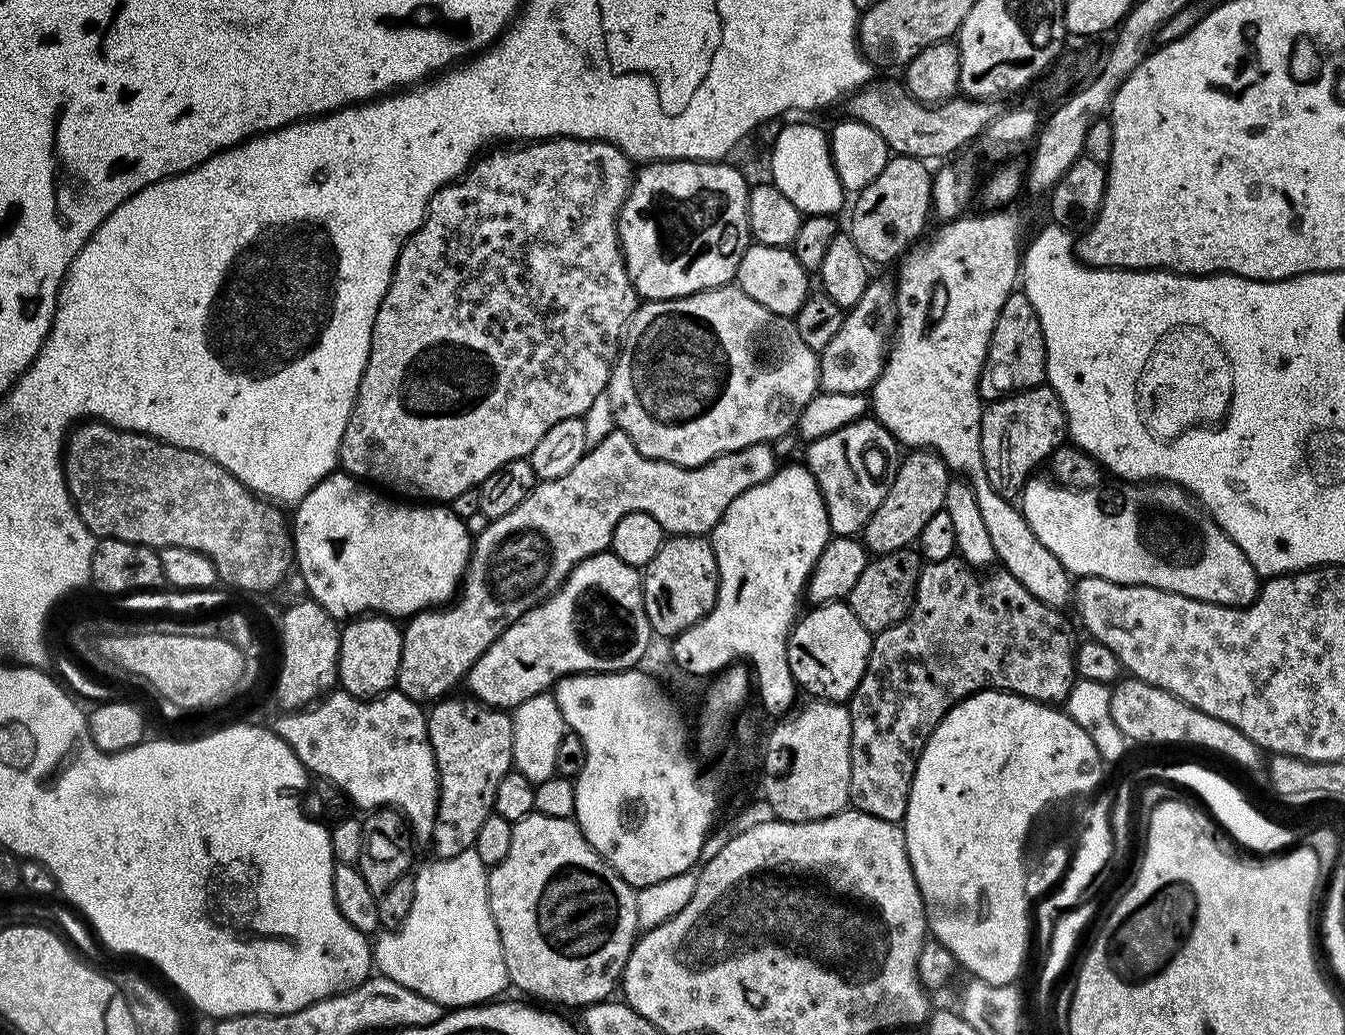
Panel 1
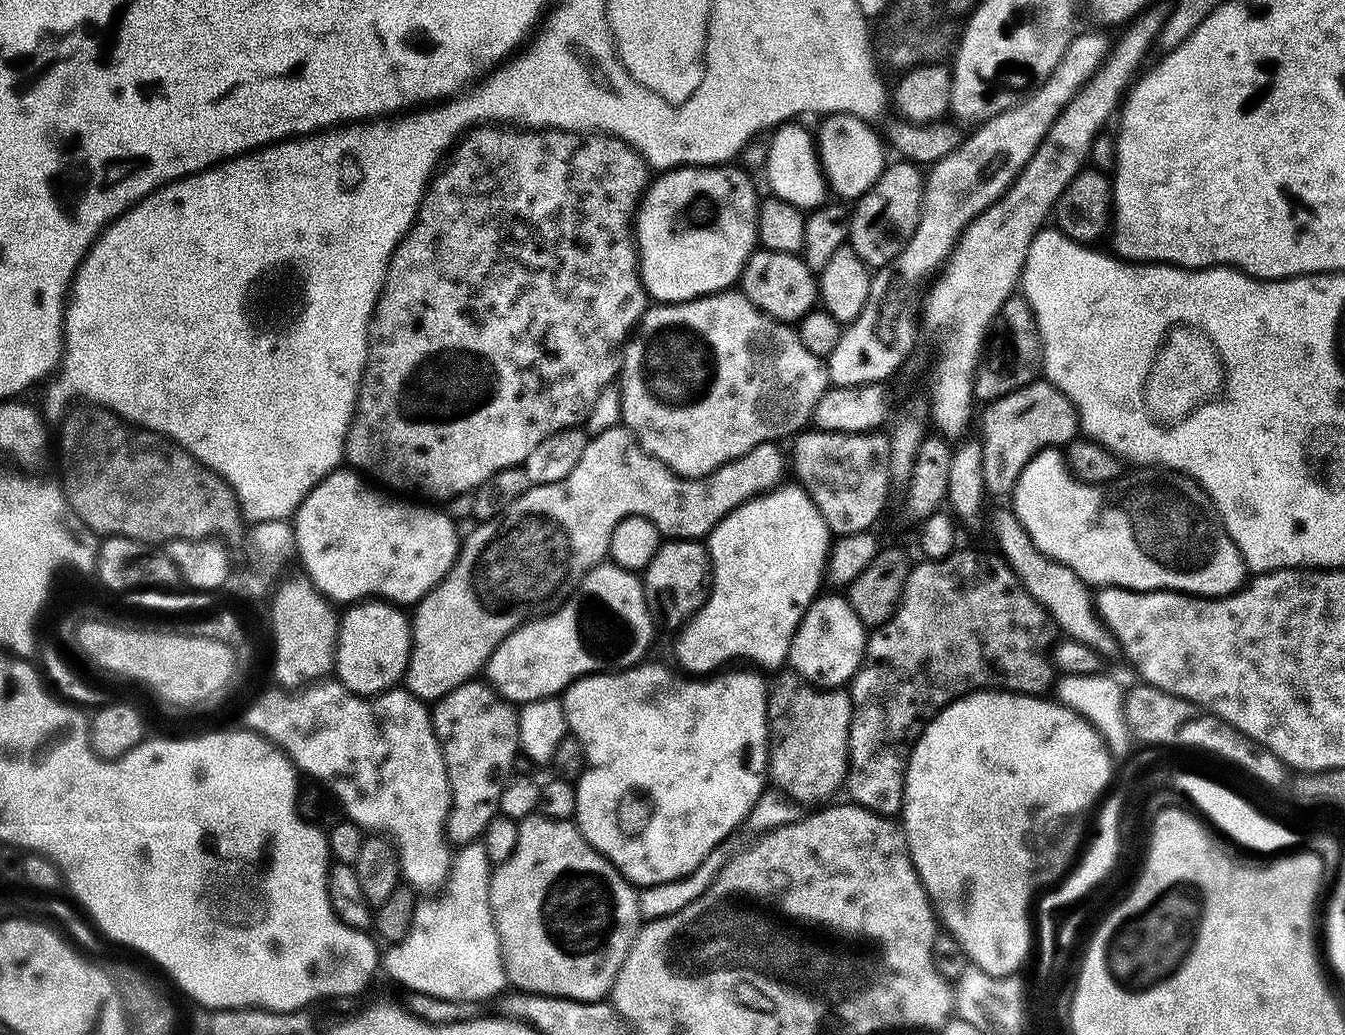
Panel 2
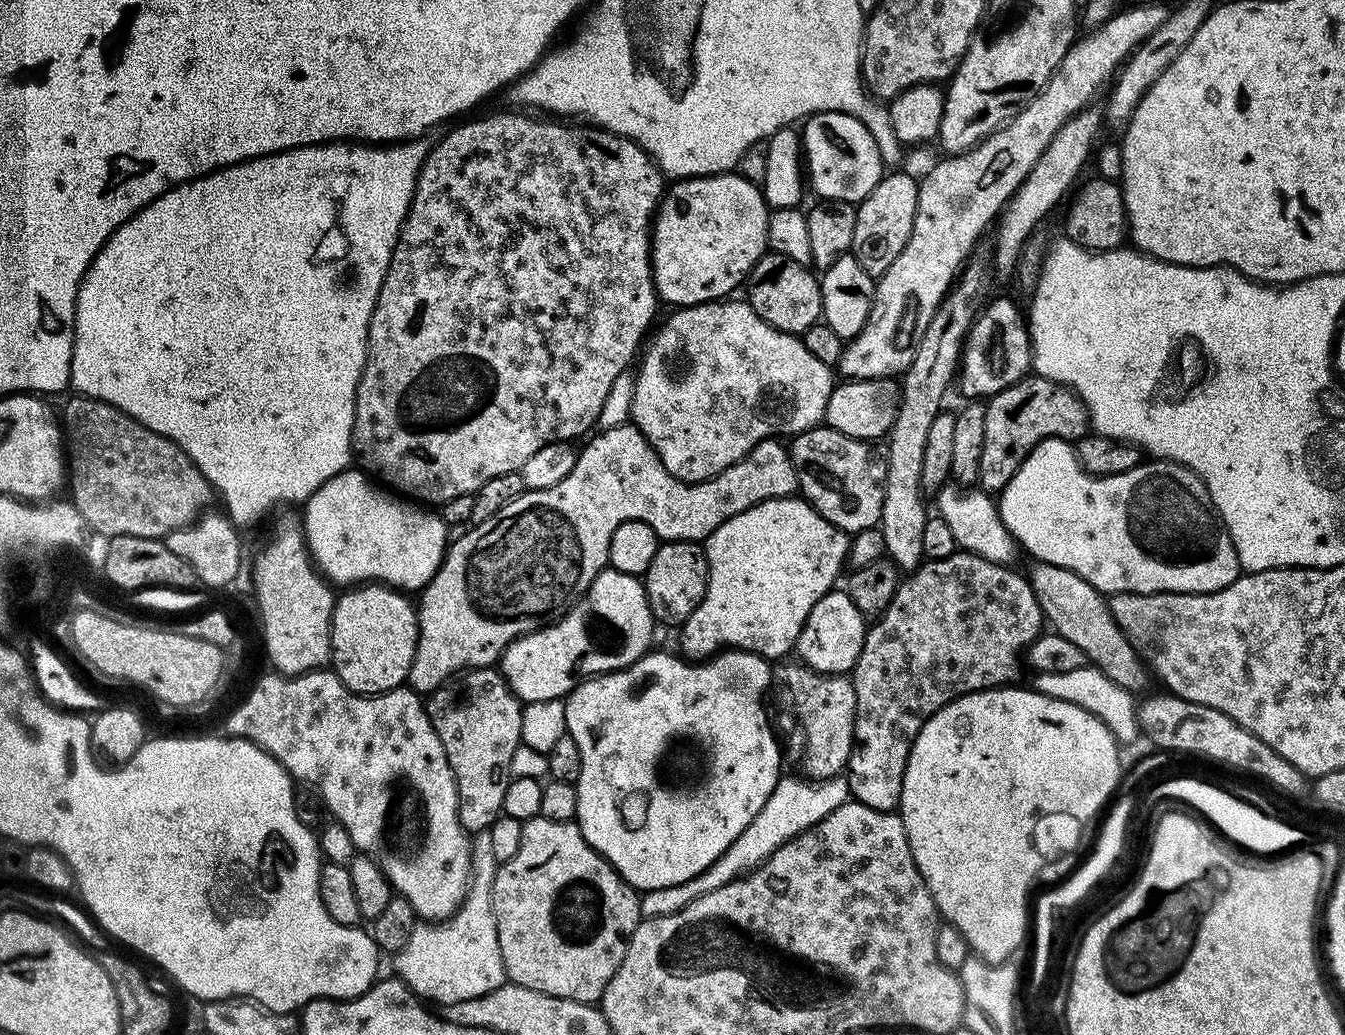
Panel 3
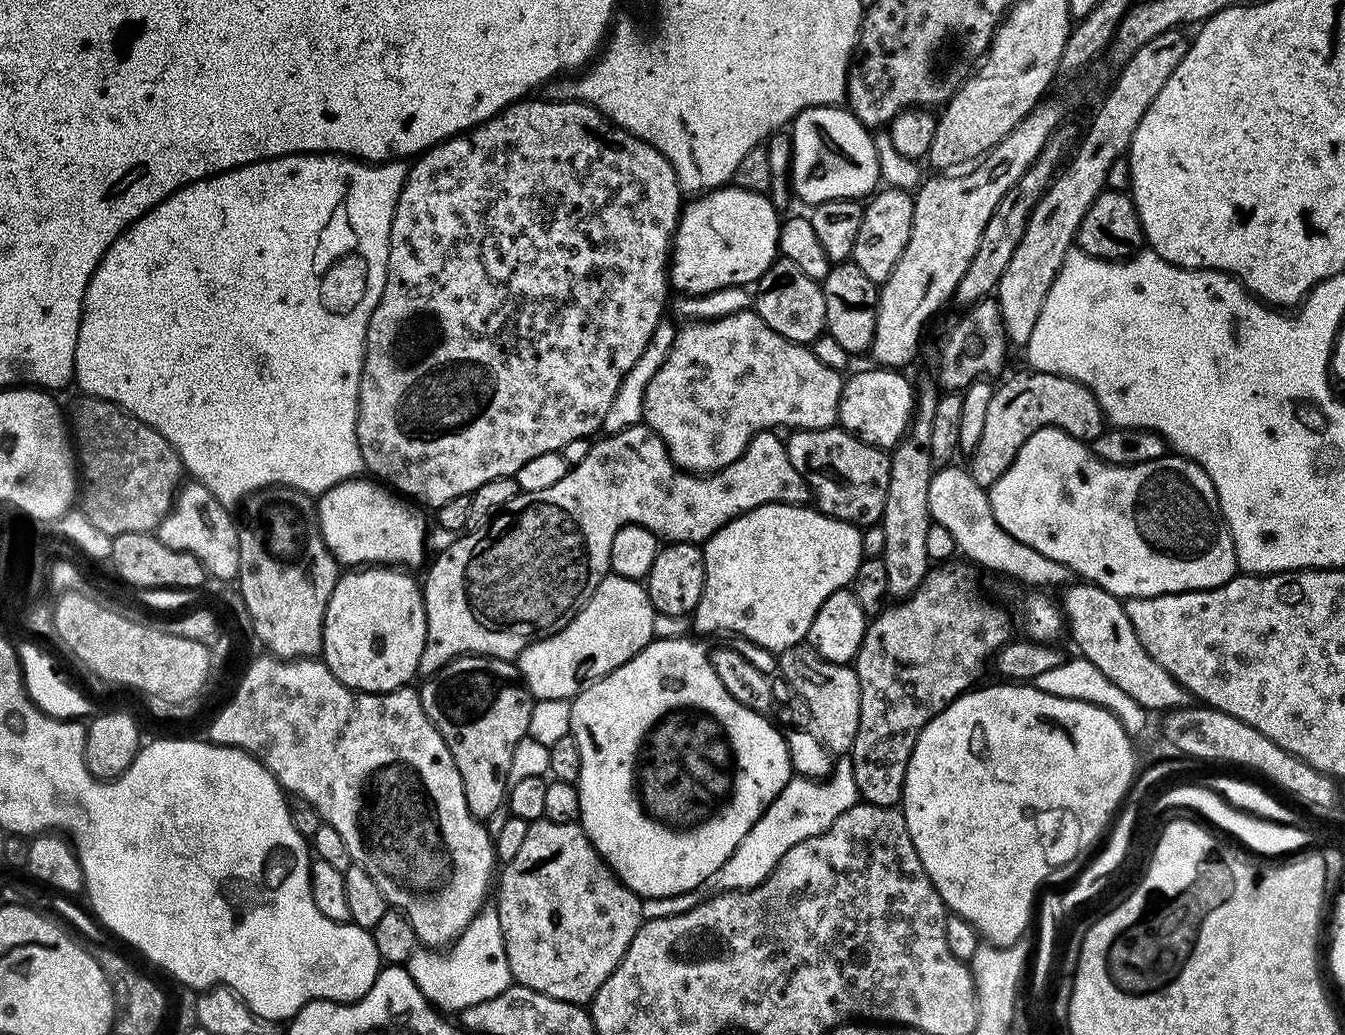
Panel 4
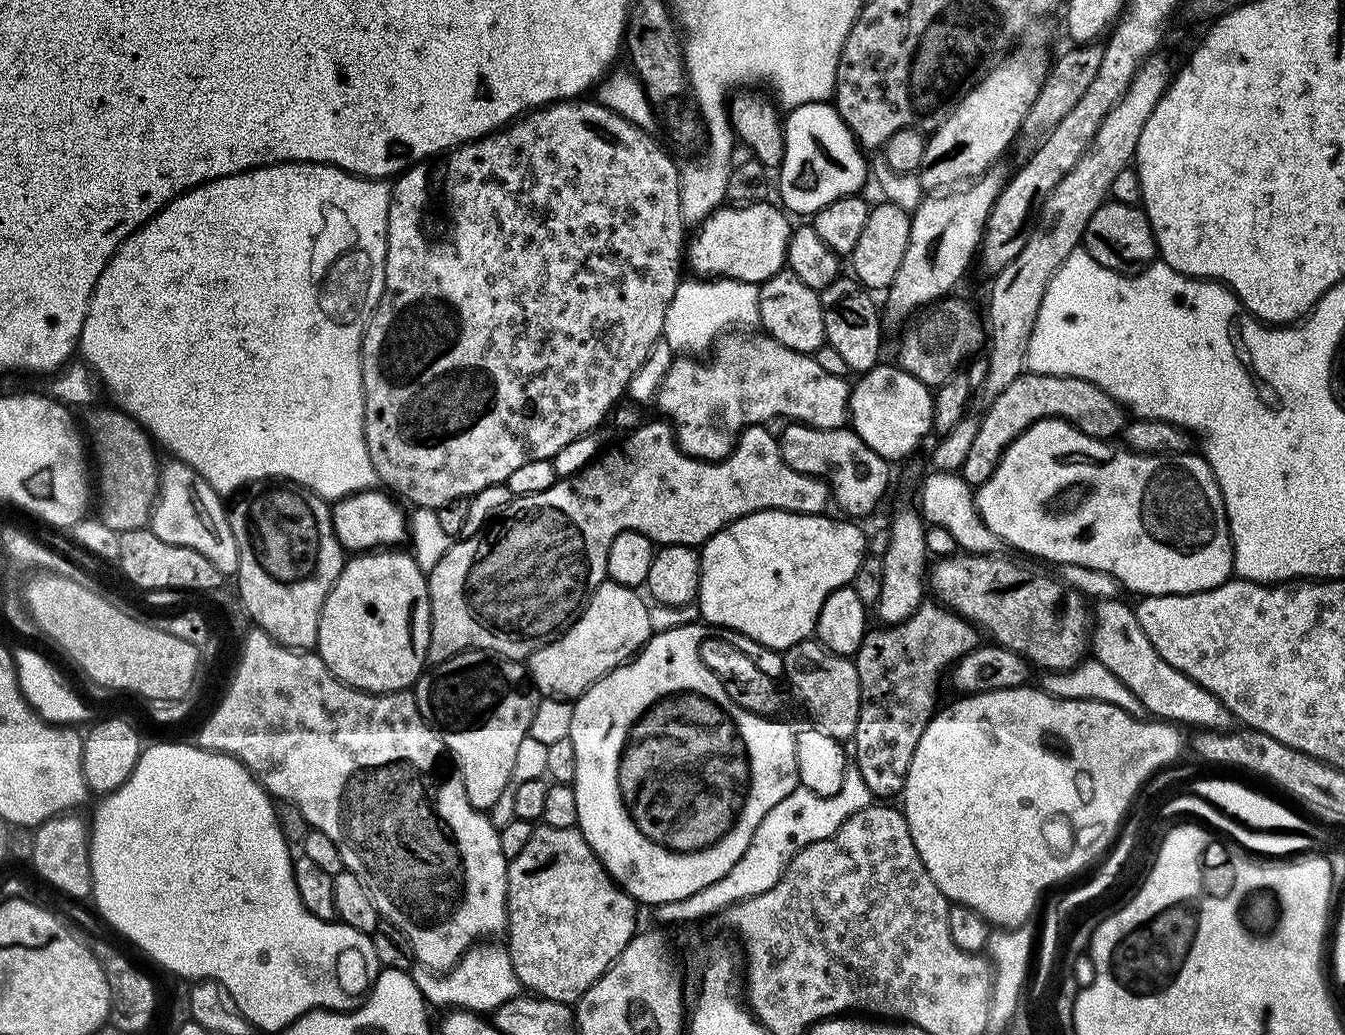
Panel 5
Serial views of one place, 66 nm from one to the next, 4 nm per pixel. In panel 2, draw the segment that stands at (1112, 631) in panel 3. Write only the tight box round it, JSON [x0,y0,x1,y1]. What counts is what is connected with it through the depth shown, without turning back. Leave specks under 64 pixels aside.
[992,506,1121,658]

